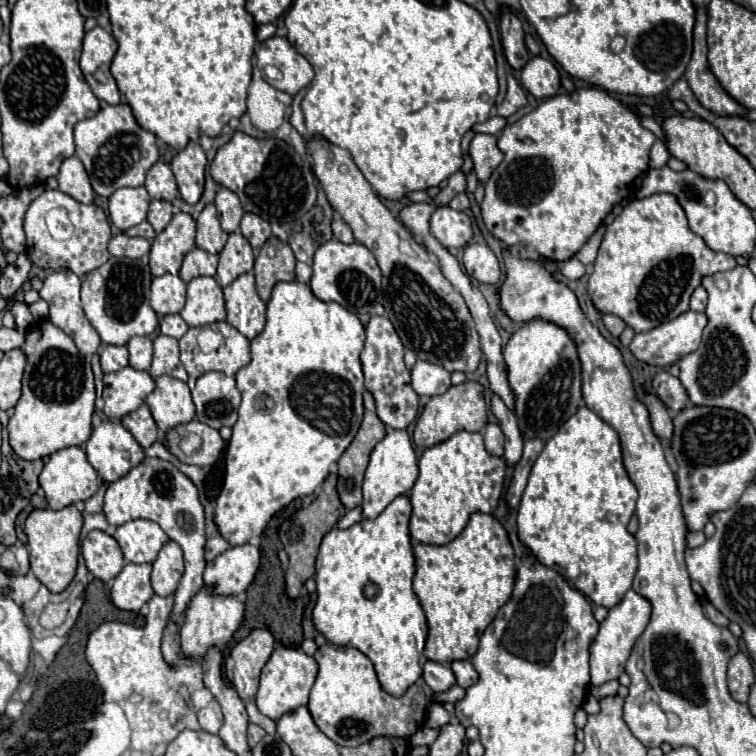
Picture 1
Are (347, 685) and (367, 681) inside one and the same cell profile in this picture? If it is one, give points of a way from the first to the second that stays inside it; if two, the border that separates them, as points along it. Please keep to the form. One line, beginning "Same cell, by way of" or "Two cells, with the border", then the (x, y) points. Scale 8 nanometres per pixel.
Same cell, by way of (357, 687)

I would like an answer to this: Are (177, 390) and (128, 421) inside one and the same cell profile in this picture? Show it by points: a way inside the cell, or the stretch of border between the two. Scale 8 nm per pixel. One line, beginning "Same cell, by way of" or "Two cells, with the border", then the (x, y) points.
Two cells, with the border (145, 403), (149, 406), (151, 415), (162, 434)

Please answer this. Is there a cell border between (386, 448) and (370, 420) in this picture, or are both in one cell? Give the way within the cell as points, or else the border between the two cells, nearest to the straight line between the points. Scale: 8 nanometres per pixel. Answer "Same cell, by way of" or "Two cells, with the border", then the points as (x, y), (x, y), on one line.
Two cells, with the border (360, 506), (363, 500), (362, 484), (367, 465), (370, 461), (371, 451), (385, 437), (387, 429)

